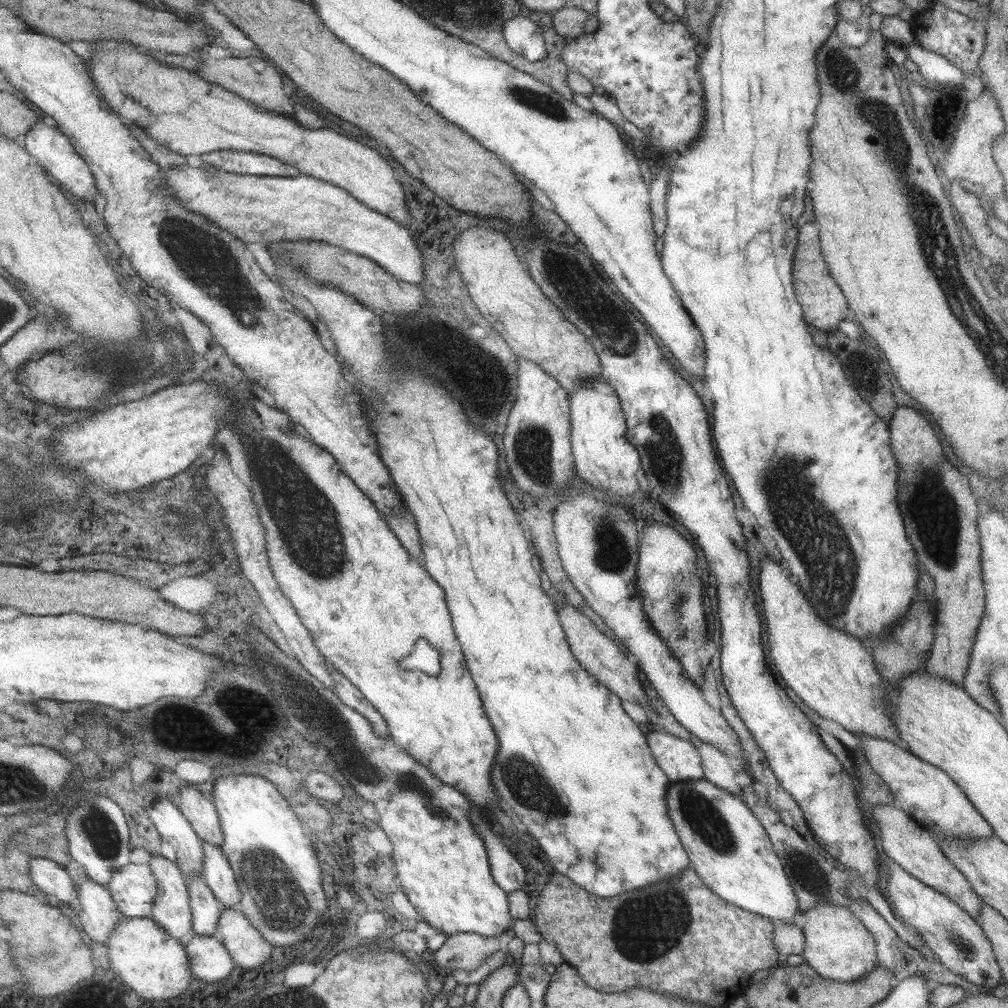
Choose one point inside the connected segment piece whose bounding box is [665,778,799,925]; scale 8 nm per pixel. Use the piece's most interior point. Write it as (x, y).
(730, 851)

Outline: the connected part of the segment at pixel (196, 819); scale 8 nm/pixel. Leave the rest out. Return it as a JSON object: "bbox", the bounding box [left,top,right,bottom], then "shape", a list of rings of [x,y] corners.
{"bbox":[177,785,225,846],"shape":[[[189,785],[179,791],[177,802],[185,816],[196,828],[198,835],[206,842],[221,846],[225,842],[224,826],[214,801],[205,798],[197,788]]]}

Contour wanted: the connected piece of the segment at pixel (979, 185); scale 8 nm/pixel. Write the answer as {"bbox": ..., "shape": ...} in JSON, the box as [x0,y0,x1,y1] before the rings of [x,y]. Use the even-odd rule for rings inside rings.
{"bbox":[939,86,1006,202],"shape":[[[984,86],[983,92],[975,100],[968,100],[963,118],[958,122],[953,144],[939,157],[939,170],[951,183],[957,183],[985,202],[1006,199],[1004,179],[992,157],[992,144],[1003,133],[1004,122],[999,106],[993,98],[993,92]]]}

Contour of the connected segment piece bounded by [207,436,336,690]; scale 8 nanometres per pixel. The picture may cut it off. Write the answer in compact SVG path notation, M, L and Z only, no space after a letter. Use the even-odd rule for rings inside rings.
M216 436L216 444L213 446L215 450L214 457L211 459L211 468L207 470L207 484L209 488L213 488L213 492L217 493L219 502L223 504L225 508L225 520L233 532L233 542L235 542L236 550L241 556L241 564L243 566L243 574L246 579L253 584L257 590L261 601L269 609L270 614L274 618L274 621L279 625L279 628L283 632L283 638L287 640L285 644L289 644L297 656L297 660L313 674L317 676L327 688L335 690L335 679L331 674L328 667L328 658L321 653L321 650L315 646L315 637L310 630L307 630L304 620L301 618L297 607L293 604L292 600L287 598L285 591L279 586L277 578L269 566L269 556L267 556L267 530L261 522L261 514L259 514L259 508L253 500L253 492L249 490L249 486L245 486L241 479L235 474L233 470L230 458L228 457L228 451L223 453L221 442L218 442Z

